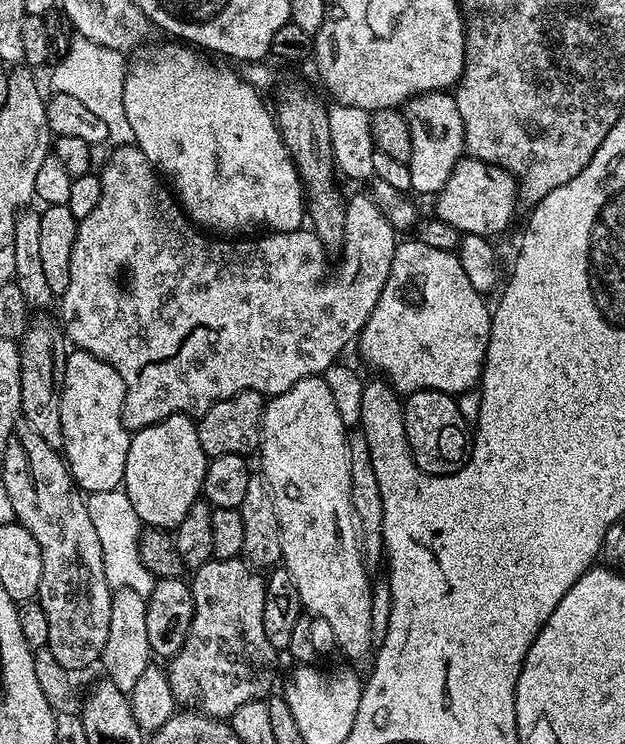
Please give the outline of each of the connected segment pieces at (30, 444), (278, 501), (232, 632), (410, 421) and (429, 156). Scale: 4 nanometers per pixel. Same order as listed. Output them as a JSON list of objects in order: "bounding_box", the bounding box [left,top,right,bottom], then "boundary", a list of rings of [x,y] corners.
[{"bounding_box":[2,423,113,674],"boundary":[[[21,423],[8,440],[6,450],[2,453],[4,472],[2,478],[6,482],[6,494],[10,494],[10,506],[14,506],[16,520],[34,534],[38,546],[42,550],[42,582],[38,603],[46,610],[46,619],[50,625],[48,649],[54,659],[66,666],[66,670],[79,674],[83,668],[99,661],[104,654],[106,634],[110,630],[110,606],[113,589],[108,587],[106,566],[102,558],[102,545],[98,543],[98,534],[94,530],[94,522],[90,522],[90,510],[87,499],[75,480],[61,453],[57,449],[46,446],[39,434],[34,434],[30,426]]]},{"bounding_box":[259,375,374,660],"boundary":[[[323,375],[302,378],[294,382],[290,390],[271,397],[265,403],[264,414],[260,418],[259,456],[259,471],[272,491],[272,501],[280,523],[282,564],[294,578],[303,611],[326,618],[334,630],[336,648],[344,651],[352,660],[362,659],[374,648],[371,632],[372,588],[360,550],[356,515],[352,512],[348,432]]]},{"bounding_box":[167,558,274,718],"boundary":[[[213,558],[191,573],[190,583],[194,622],[182,650],[167,661],[170,690],[177,705],[185,709],[228,718],[238,706],[251,700],[263,700],[273,691],[274,650],[266,638],[266,629],[262,627],[266,580],[243,558]]]},{"bounding_box":[402,390,470,476],"boundary":[[[422,390],[409,392],[402,404],[404,433],[412,457],[422,472],[432,476],[454,474],[468,460],[470,451],[470,424],[464,421],[464,412],[456,405],[457,397],[446,392]]]},{"bounding_box":[403,91,465,197],"boundary":[[[451,91],[443,92],[424,92],[421,96],[414,96],[408,101],[403,109],[403,114],[408,119],[410,126],[410,158],[407,166],[410,170],[410,182],[412,183],[412,192],[431,197],[440,192],[442,186],[446,186],[446,178],[454,170],[454,166],[465,155],[464,146],[464,127],[462,126],[462,114],[458,114],[458,102]]]}]

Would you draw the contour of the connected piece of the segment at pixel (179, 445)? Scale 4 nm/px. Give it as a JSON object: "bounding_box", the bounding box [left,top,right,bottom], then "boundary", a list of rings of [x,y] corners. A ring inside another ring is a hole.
{"bounding_box":[122,414,210,530],"boundary":[[[181,414],[131,433],[122,491],[130,498],[141,525],[174,530],[186,518],[186,510],[201,499],[210,457],[198,442],[196,426],[193,417]]]}

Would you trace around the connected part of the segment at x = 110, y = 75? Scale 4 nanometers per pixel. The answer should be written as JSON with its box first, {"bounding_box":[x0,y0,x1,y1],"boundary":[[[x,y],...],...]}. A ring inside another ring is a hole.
{"bounding_box":[52,35,133,146],"boundary":[[[73,35],[68,47],[63,49],[60,61],[52,68],[53,93],[70,94],[70,98],[78,98],[86,110],[90,110],[102,122],[106,122],[111,143],[116,146],[128,146],[133,143],[130,122],[126,122],[126,106],[122,106],[122,90],[124,89],[124,73],[126,56],[123,52],[115,52],[106,46],[98,46],[98,42],[90,42],[90,38]]]}

